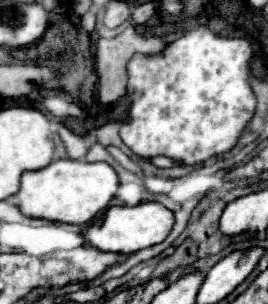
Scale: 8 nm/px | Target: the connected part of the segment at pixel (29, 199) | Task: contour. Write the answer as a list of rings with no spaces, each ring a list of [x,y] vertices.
[[[57,160],[43,170],[25,172],[21,190],[17,192],[19,210],[29,218],[45,218],[67,224],[89,224],[101,210],[105,210],[119,188],[117,172],[105,162],[85,160]]]

